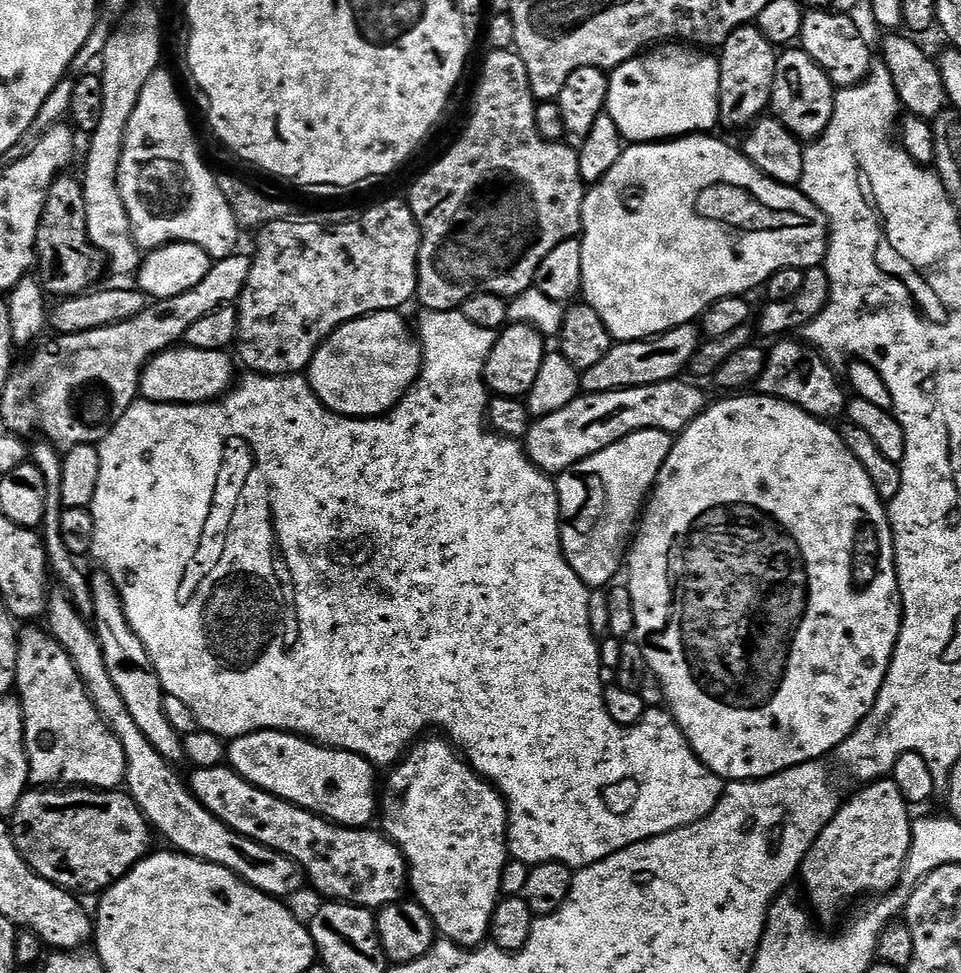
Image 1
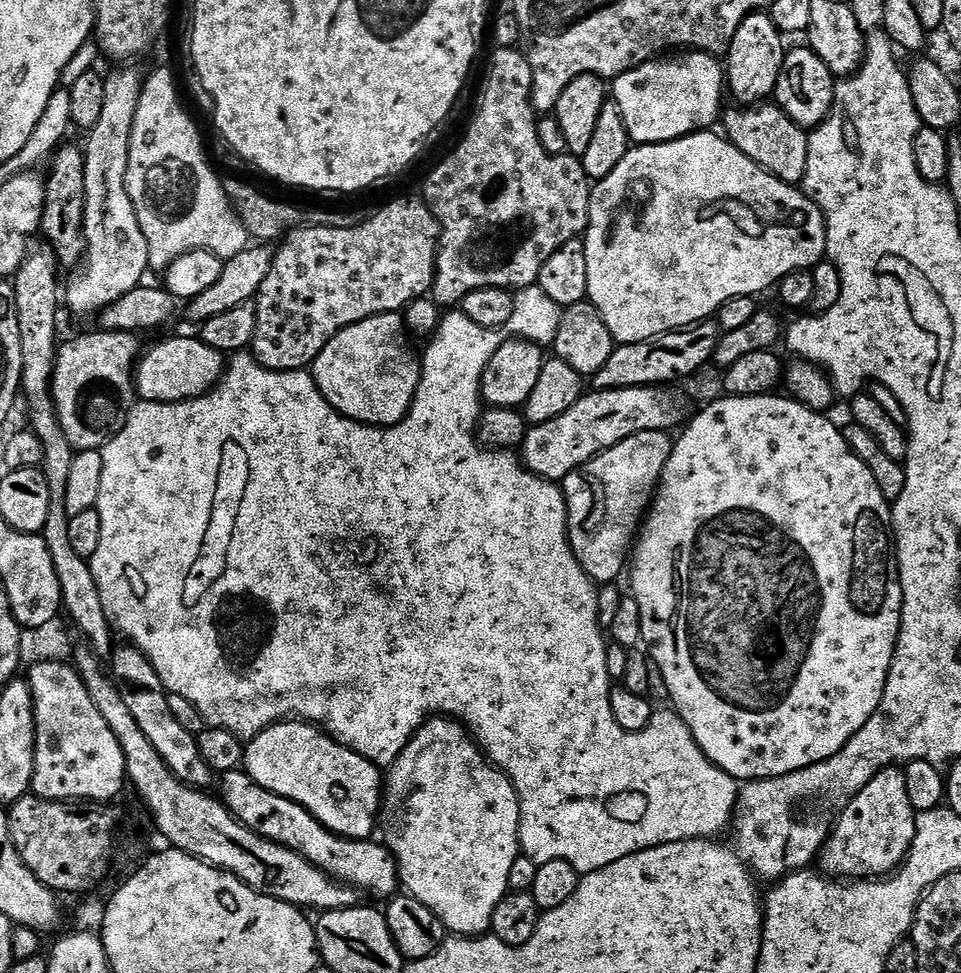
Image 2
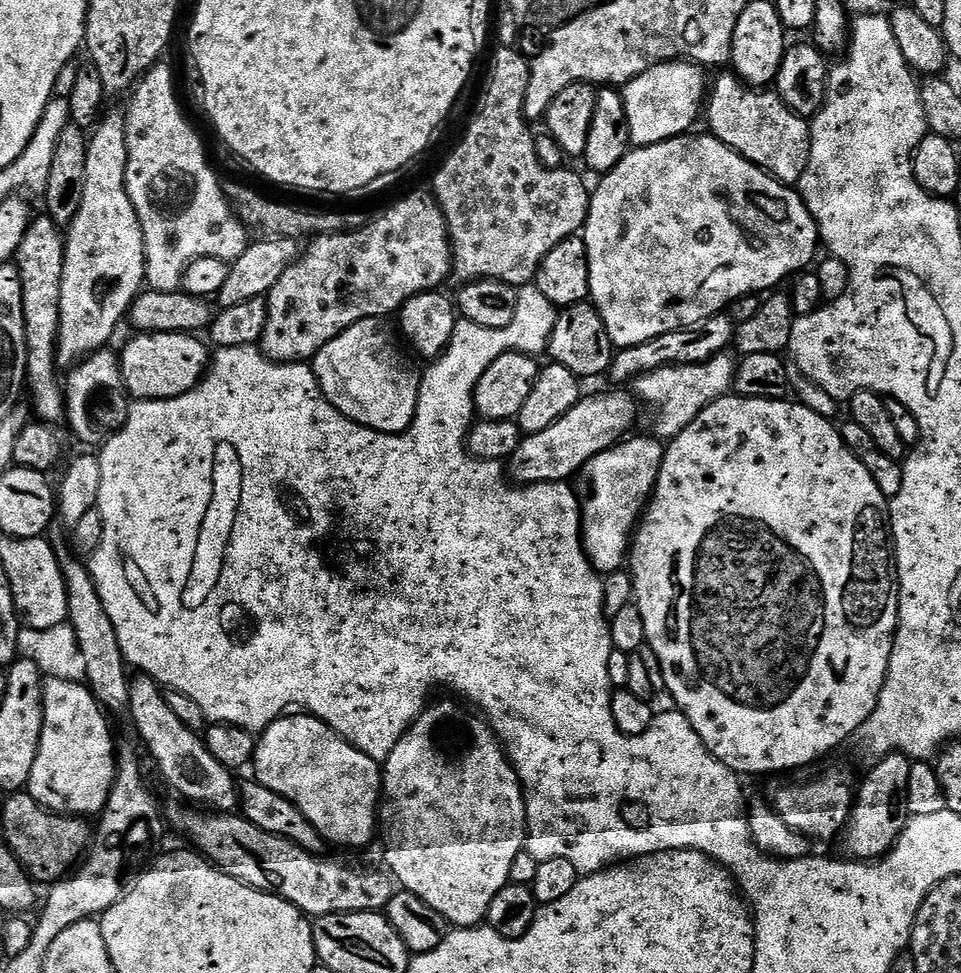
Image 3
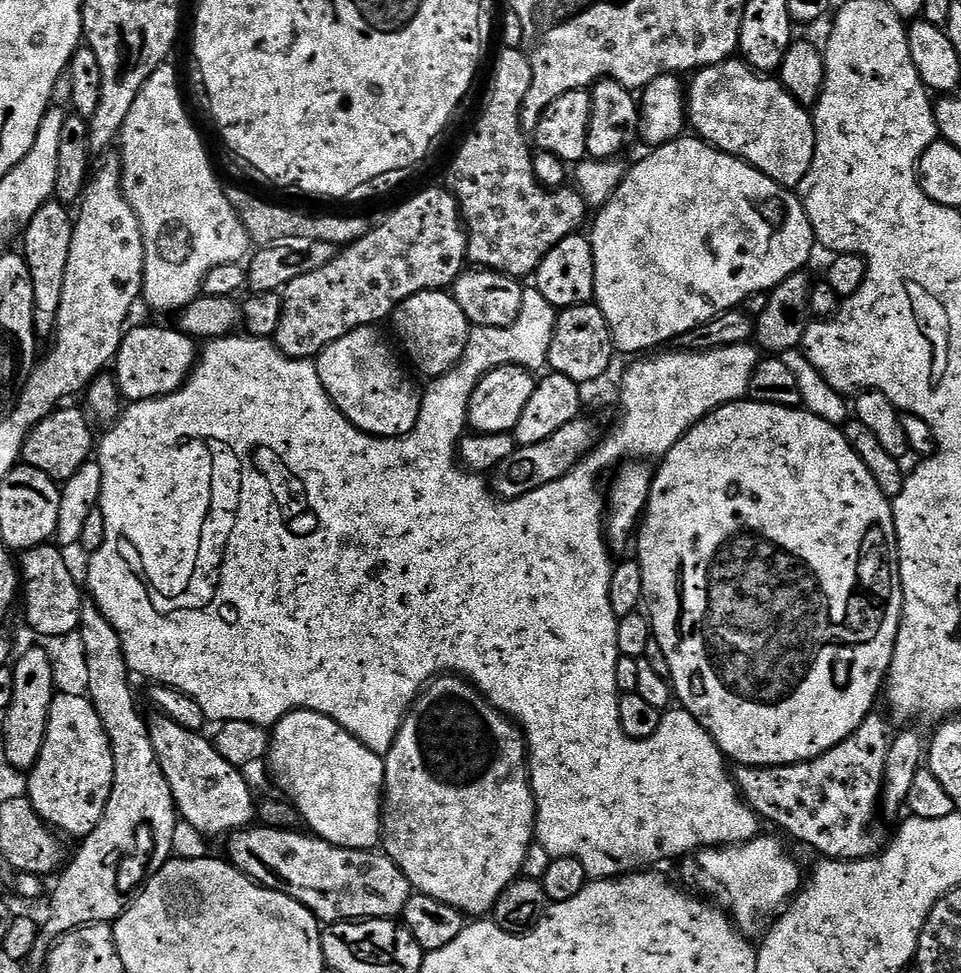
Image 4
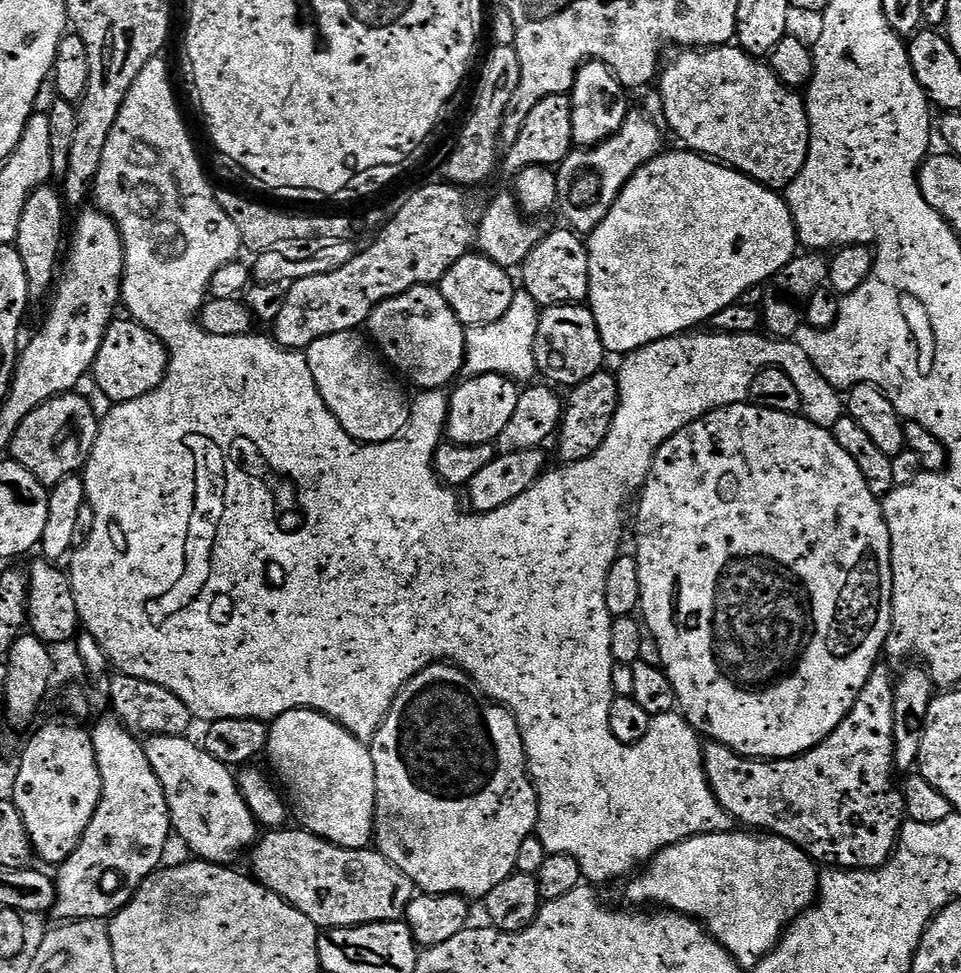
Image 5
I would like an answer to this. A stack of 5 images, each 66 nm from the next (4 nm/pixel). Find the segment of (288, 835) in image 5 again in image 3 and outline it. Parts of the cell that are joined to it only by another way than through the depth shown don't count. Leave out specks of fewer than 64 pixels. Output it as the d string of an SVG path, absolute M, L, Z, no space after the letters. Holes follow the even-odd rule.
M192 806L184 807L188 808L172 808L169 812L167 809L167 823L185 832L197 844L195 847L221 872L262 892L275 892L309 918L343 912L380 912L387 909L398 891L387 871L351 868L336 860L323 860L323 855L308 852L292 840L270 834L240 814L213 814Z

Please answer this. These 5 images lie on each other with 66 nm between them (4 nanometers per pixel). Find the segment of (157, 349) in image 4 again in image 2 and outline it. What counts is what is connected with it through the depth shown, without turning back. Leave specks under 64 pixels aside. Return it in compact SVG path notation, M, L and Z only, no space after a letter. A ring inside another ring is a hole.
M176 336L173 340L164 340L161 344L154 345L147 352L148 349L139 357L134 369L134 383L137 397L150 404L177 404L183 400L193 400L204 396L220 383L226 371L225 353L206 346L199 338L191 340L188 336Z

